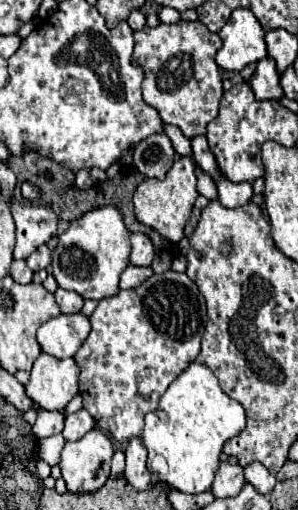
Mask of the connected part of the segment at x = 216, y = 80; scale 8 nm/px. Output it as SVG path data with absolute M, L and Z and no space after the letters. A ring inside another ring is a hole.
M178 21L172 25L160 23L158 27L144 27L134 33L134 55L132 55L132 65L140 67L144 71L144 81L142 81L142 95L148 105L152 105L164 123L180 127L180 131L192 139L196 135L204 135L208 123L216 117L220 97L222 97L222 77L220 77L220 67L214 61L216 51L220 49L222 41L216 33L208 31L208 27L200 21Z

